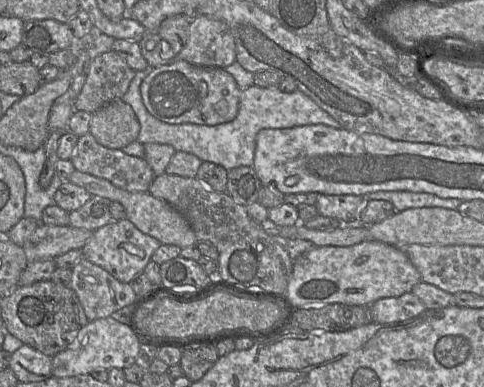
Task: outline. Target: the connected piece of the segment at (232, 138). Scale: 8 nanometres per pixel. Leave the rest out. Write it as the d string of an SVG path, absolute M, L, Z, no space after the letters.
M238 61L224 69L234 77L242 90L239 110L233 121L214 126L193 123L169 124L155 118L145 107L140 91L140 85L149 73L149 69L136 71L122 100L132 107L139 121L140 132L137 141L143 145L146 143L168 144L176 151L193 154L201 161L219 164L229 171L239 166L253 165L256 138L262 129L283 129L310 124L342 128L339 122L299 89L285 93L278 87L259 87L254 84L254 73L244 69Z

